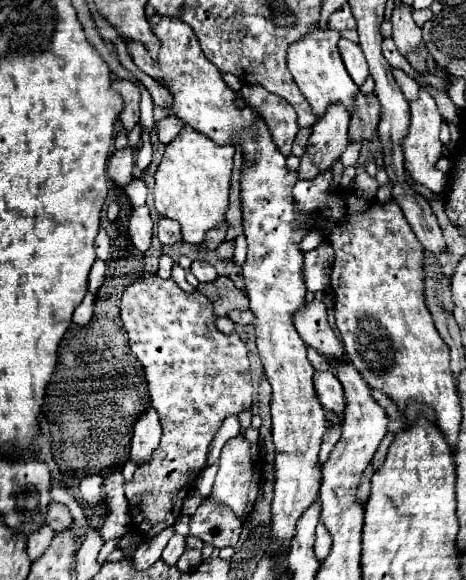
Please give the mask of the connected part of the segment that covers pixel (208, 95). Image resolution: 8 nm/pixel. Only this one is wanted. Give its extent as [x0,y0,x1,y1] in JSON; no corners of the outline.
[126,18,326,560]

